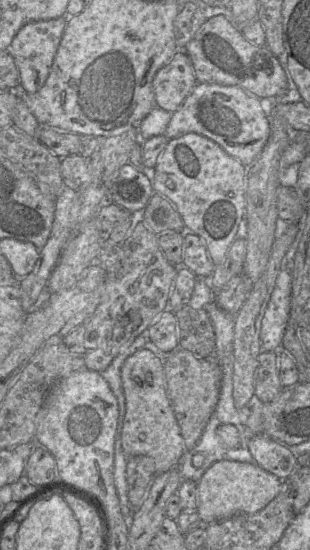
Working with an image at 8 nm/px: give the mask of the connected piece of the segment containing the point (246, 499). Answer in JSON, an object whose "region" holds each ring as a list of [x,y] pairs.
{"region":[[[222,460],[212,464],[197,482],[197,509],[204,526],[237,514],[254,514],[266,507],[280,492],[280,480],[256,463]]]}

